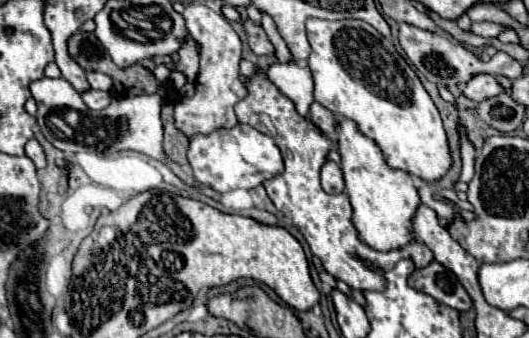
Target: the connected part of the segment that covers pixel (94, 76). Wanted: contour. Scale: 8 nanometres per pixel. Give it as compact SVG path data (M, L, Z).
M87 72L87 82L91 84L91 88L103 90L103 92L109 92L113 88L113 80L107 78L107 74L101 74L101 72Z

